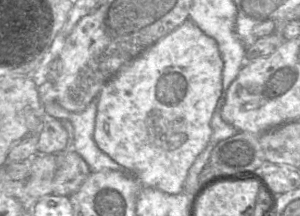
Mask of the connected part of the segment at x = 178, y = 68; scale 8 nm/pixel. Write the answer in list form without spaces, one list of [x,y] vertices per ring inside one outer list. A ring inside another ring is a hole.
[[[190,19],[125,64],[98,94],[94,141],[113,161],[133,174],[141,186],[167,194],[184,190],[188,171],[207,146],[210,121],[222,91],[223,60],[217,42]]]

